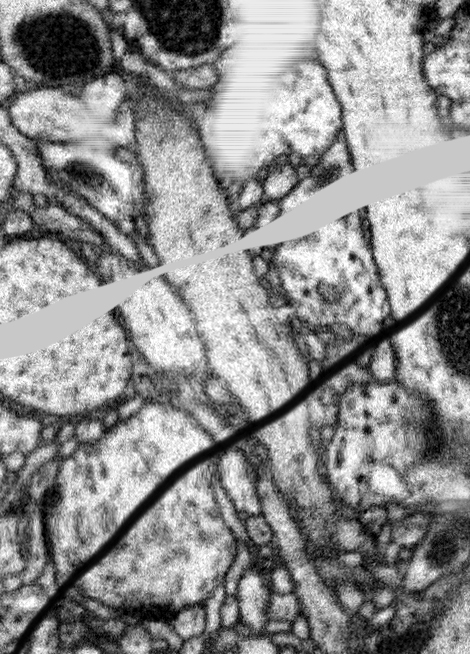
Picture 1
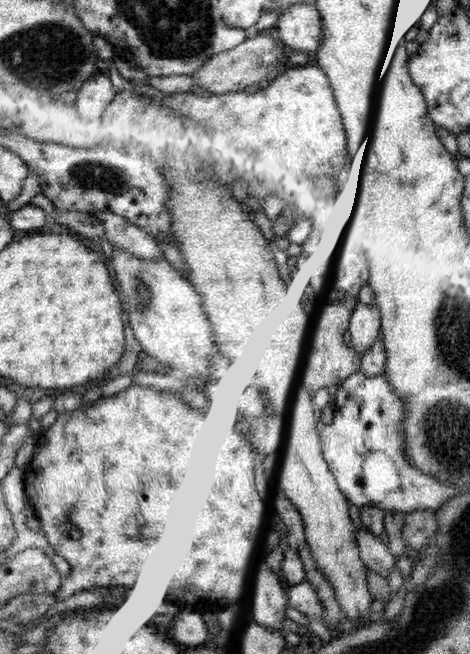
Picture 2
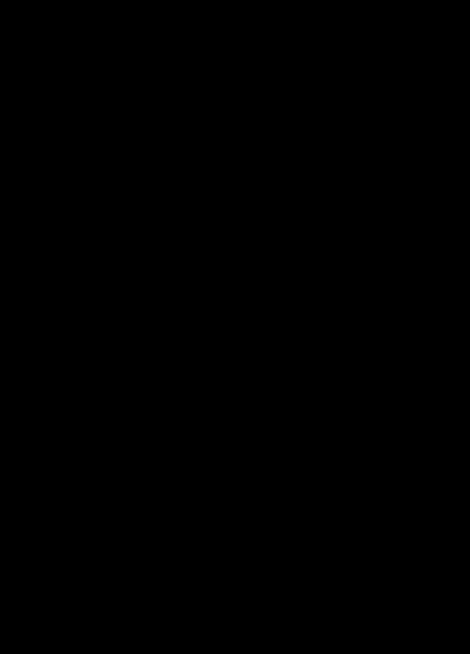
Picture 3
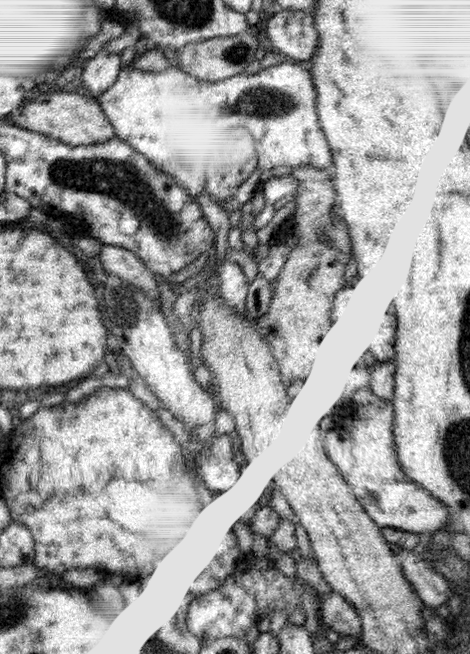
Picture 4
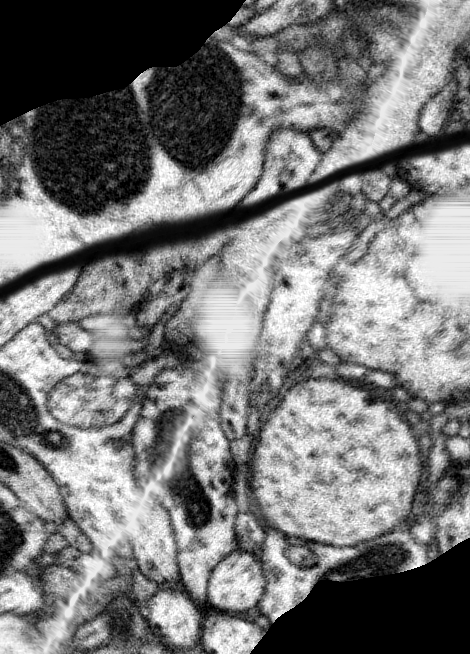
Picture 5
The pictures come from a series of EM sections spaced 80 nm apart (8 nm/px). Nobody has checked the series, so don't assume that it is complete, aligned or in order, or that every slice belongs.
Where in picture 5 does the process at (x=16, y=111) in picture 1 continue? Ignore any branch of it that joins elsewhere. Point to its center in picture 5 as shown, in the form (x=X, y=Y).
(x=151, y=534)

